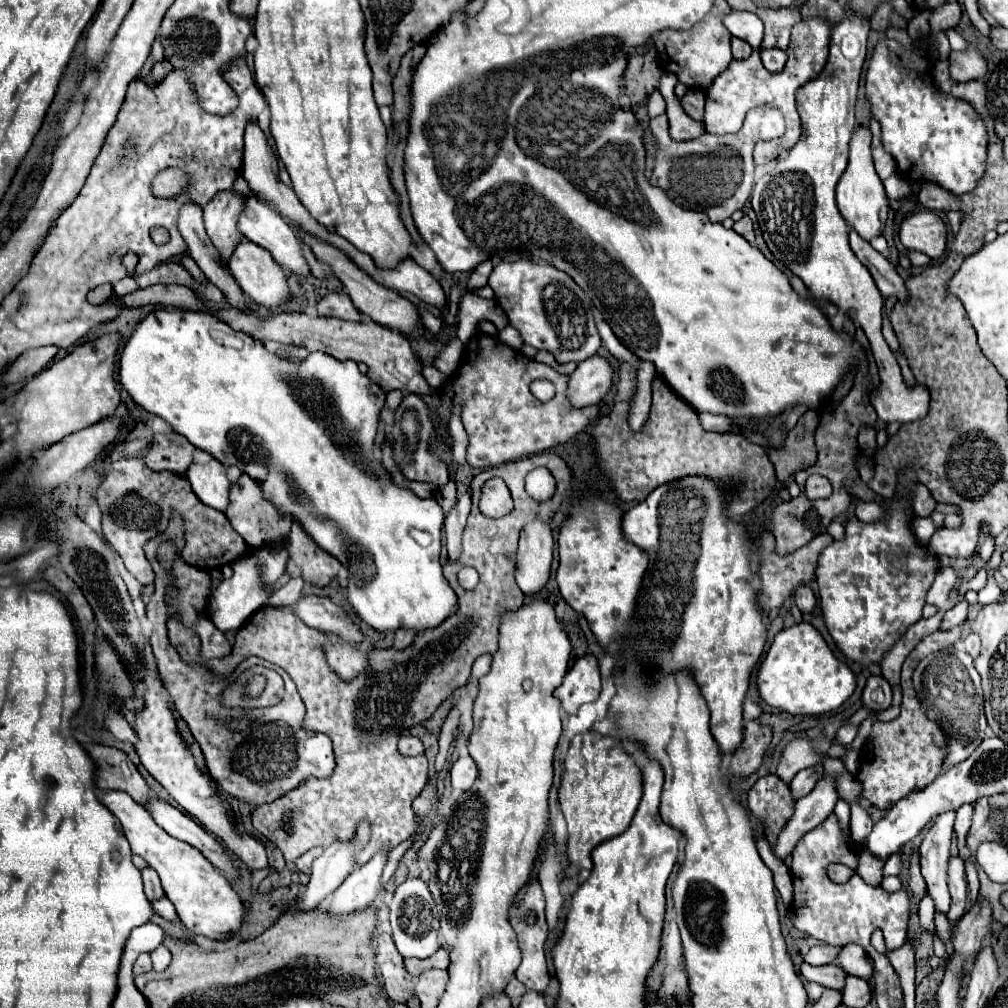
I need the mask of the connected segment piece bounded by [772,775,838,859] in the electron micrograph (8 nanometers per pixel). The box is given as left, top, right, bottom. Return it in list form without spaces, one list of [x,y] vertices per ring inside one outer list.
[[[824,775],[816,787],[802,799],[796,801],[796,811],[790,817],[790,821],[784,825],[784,829],[778,835],[776,845],[772,847],[774,853],[784,859],[786,855],[792,853],[794,845],[798,839],[820,825],[832,811],[838,801],[838,791],[836,791],[836,779]]]

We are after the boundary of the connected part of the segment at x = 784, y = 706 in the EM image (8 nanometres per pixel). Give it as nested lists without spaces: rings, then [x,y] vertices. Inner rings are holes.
[[[798,623],[782,629],[756,671],[756,687],[760,699],[778,711],[792,715],[820,715],[838,709],[856,689],[850,667],[840,663],[828,649],[822,635],[810,623]]]

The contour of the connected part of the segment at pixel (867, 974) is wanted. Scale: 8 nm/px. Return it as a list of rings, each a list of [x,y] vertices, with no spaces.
[[[846,945],[834,963],[840,965],[848,975],[856,975],[862,979],[870,979],[874,973],[872,959],[860,945]]]

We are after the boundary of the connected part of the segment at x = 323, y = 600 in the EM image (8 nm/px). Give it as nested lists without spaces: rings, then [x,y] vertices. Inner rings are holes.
[[[300,597],[292,607],[308,627],[314,627],[322,633],[334,633],[336,637],[352,643],[364,643],[366,639],[362,629],[350,619],[350,615],[328,597]]]

